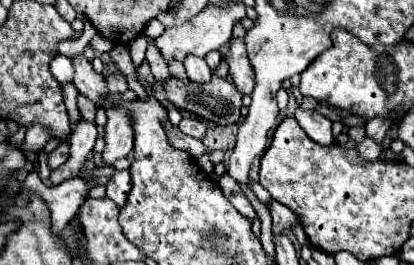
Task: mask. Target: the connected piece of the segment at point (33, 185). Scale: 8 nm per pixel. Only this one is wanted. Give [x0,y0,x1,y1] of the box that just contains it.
[23,171,89,235]

